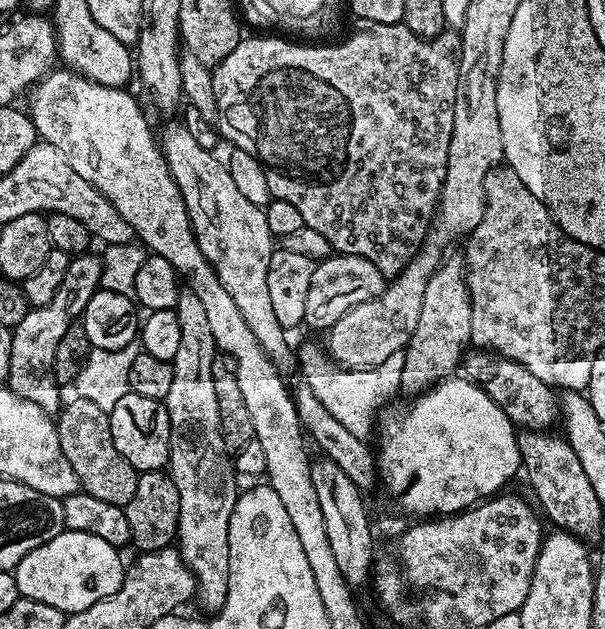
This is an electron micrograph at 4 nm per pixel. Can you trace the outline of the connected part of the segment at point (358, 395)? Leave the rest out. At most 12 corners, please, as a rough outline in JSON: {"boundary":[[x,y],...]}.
{"boundary":[[319,345],[297,349],[301,379],[356,438],[401,389],[403,353],[352,372]]}

